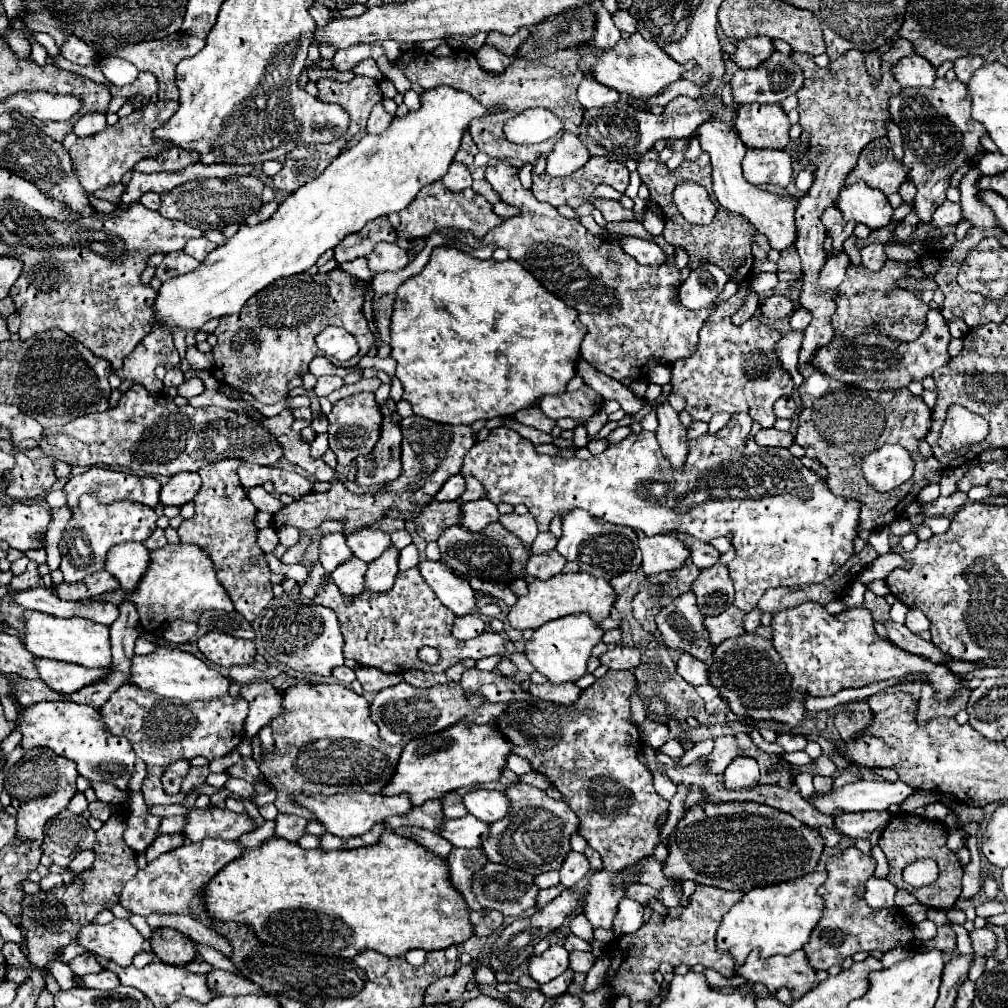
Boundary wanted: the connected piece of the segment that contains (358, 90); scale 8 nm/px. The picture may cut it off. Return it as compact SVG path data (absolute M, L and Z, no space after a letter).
M354 76L354 80L350 82L320 78L316 86L320 90L318 100L322 98L324 102L340 104L350 114L350 136L346 136L346 140L350 140L356 132L360 132L360 128L362 130L366 128L366 120L370 116L372 106L382 100L378 82L364 76Z

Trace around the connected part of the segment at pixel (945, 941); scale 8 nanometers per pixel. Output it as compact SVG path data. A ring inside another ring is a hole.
M948 924L940 926L940 928L938 928L938 936L936 936L934 940L926 942L924 948L928 948L928 950L930 950L930 948L938 948L938 950L942 950L944 954L952 954L952 952L956 950L956 936L954 936L952 928L950 928Z

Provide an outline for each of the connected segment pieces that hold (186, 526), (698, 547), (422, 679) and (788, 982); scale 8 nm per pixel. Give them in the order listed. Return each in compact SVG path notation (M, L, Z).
M226 458L218 462L210 462L198 470L202 476L202 488L196 494L196 514L190 520L184 520L178 526L180 542L198 544L214 562L220 584L230 594L234 608L248 620L254 622L256 616L268 606L272 600L272 584L270 584L270 568L264 560L262 550L256 544L256 526L254 516L256 508L248 500L244 486L238 480L238 464L240 458Z
M680 534L680 540L684 540L684 544L688 544L690 552L692 552L692 562L698 568L708 568L720 562L720 552L708 544L708 542L700 542L696 538L692 538L690 534Z
M454 666L448 668L448 670L442 672L442 674L424 674L424 672L418 672L418 670L410 670L410 672L404 672L402 676L404 676L404 680L406 680L410 686L430 688L430 686L434 686L434 684L454 682Z
M802 950L790 956L770 956L762 958L760 952L750 952L746 962L738 968L738 976L748 982L760 982L770 988L774 994L780 986L788 986L794 992L794 998L802 998L806 990L812 990L814 970L806 962L806 954Z

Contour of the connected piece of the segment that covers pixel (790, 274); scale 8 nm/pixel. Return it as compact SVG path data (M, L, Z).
M786 248L780 252L778 260L778 278L780 280L798 280L802 278L802 266L794 248Z

